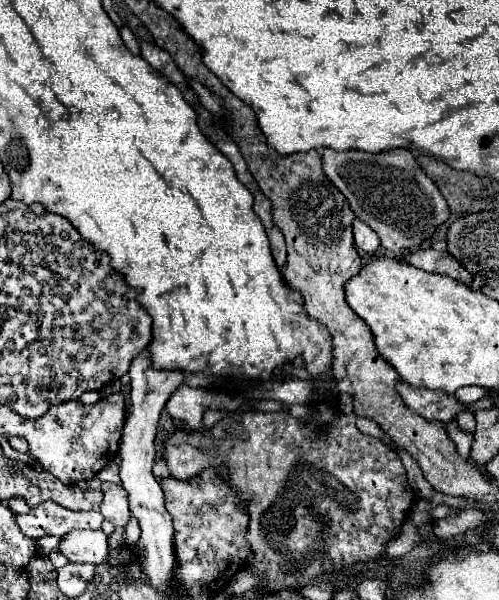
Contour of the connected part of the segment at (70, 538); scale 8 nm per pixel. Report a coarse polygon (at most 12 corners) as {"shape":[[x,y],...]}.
{"shape":[[72,531],[58,551],[70,563],[98,565],[108,557],[102,531]]}

